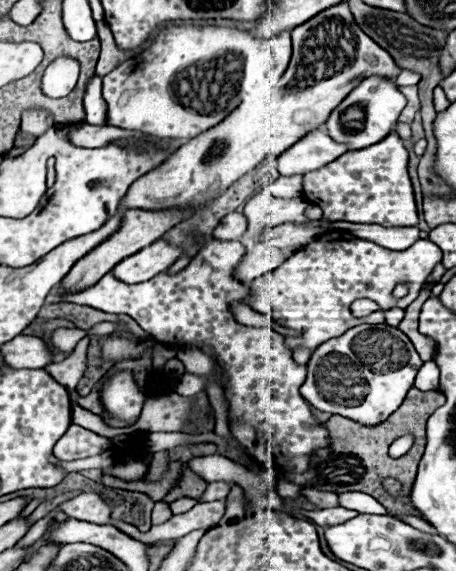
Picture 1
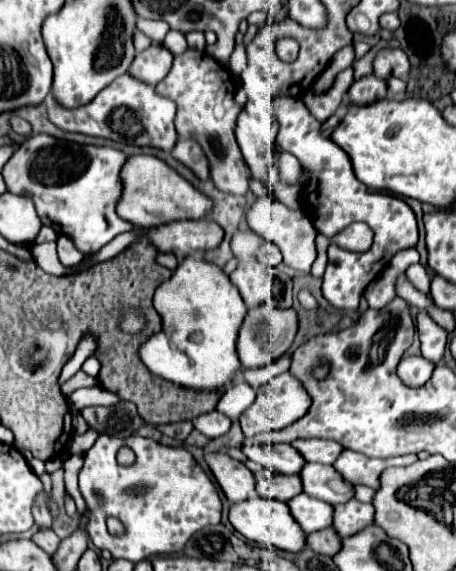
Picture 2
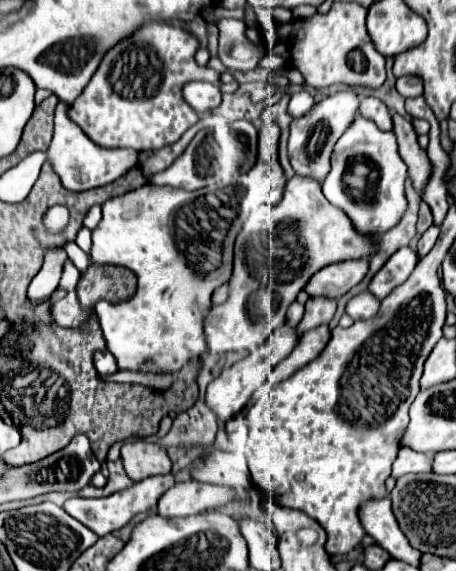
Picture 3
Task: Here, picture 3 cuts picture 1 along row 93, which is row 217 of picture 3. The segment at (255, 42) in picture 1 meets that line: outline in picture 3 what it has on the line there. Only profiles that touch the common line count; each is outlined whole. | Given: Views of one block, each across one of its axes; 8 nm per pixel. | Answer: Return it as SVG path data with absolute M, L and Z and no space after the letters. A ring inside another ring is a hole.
M240 178L226 190L200 188L194 192L174 190L168 186L146 184L130 194L112 198L102 206L102 220L92 230L92 262L96 266L122 266L136 274L138 288L130 300L112 304L98 300L94 306L100 322L106 348L114 354L118 370L148 372L148 374L176 374L190 360L206 352L204 322L212 310L212 294L222 284L228 284L234 270L234 242L242 230L240 202L244 188Z

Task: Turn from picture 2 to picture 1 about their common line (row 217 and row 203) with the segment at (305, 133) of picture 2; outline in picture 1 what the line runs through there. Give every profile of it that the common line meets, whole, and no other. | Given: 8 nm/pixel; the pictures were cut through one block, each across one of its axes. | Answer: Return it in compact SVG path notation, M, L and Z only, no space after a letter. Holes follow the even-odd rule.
M388 134L382 142L362 148L362 150L350 150L342 154L342 158L336 158L330 162L330 166L324 166L318 172L304 174L302 180L302 194L310 204L316 204L324 210L324 220L328 222L352 222L352 224L380 224L380 226L416 226L418 214L412 194L412 184L408 176L408 150L402 144L402 138L396 134Z

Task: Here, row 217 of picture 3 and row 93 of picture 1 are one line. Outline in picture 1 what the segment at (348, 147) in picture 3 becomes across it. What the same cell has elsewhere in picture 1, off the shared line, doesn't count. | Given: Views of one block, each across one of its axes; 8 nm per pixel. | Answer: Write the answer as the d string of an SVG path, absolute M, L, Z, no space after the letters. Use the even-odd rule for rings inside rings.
M370 76L364 78L330 114L330 118L326 120L326 126L330 130L330 136L338 142L350 142L350 150L358 150L358 148L366 148L370 144L380 142L382 138L386 138L394 126L398 124L398 118L402 114L402 110L406 108L406 98L404 94L398 90L396 82L392 82L390 78L382 78L382 76ZM350 106L360 106L364 110L364 124L360 128L346 128L342 122L342 114L350 108Z

